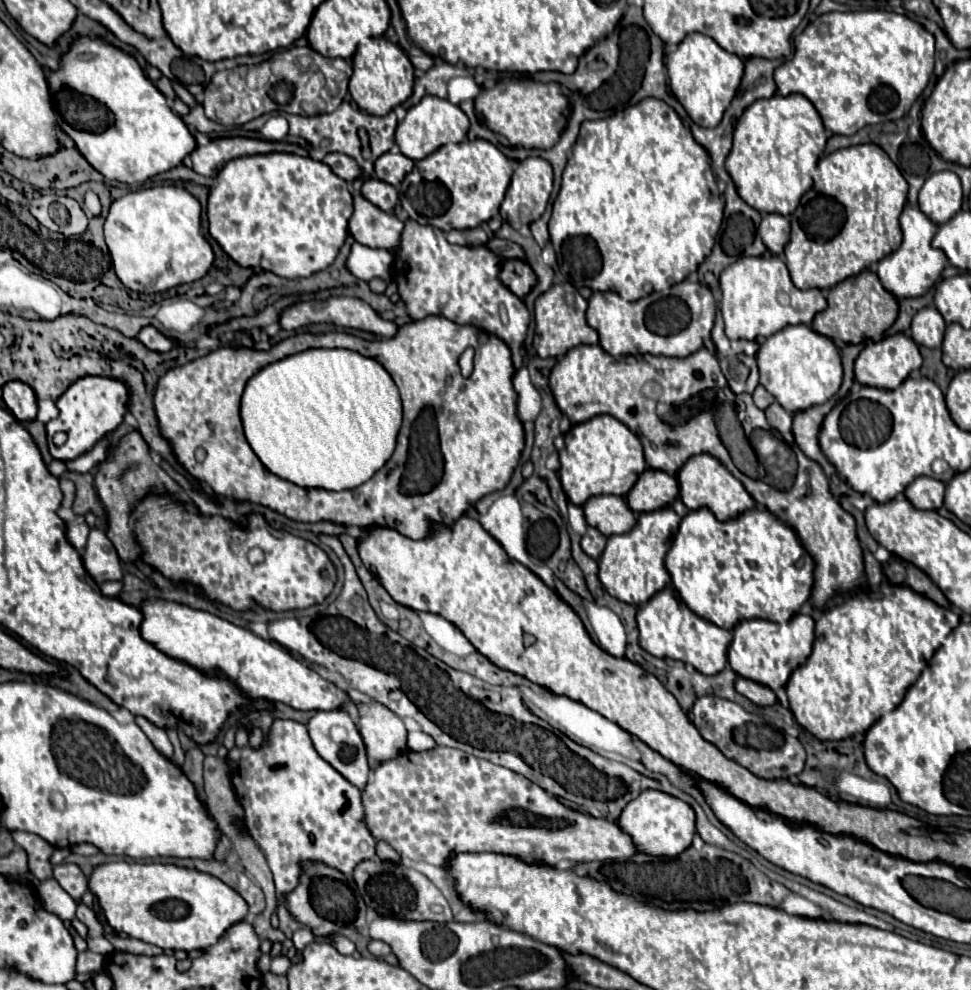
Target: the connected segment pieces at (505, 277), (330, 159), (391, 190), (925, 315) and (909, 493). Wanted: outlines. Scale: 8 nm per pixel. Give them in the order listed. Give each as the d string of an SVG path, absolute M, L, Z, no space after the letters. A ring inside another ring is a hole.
M516 258L502 260L498 278L518 298L524 298L536 284L536 276L534 276L532 268L524 260L516 260Z
M338 152L326 154L326 156L324 156L324 162L332 168L332 172L334 172L336 176L340 176L340 178L346 180L346 182L352 182L352 180L360 174L358 164L356 164L350 156L346 156L346 154L338 154Z
M370 178L362 184L362 196L374 204L376 208L380 208L382 212L392 212L396 202L398 202L398 192L394 186L378 180L378 178Z
M922 308L912 318L910 336L916 344L922 344L926 348L940 348L944 330L946 330L946 322L936 308Z
M922 476L910 482L910 486L904 490L904 496L918 510L938 510L944 502L944 484L940 480Z

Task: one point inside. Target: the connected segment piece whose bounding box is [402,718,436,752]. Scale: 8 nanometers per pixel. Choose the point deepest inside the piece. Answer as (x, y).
(417, 740)

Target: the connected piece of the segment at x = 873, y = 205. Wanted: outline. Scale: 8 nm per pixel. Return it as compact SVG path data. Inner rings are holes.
M874 144L850 146L824 156L818 162L812 178L814 178L814 186L802 196L800 206L790 218L792 238L784 250L784 256L796 288L826 290L850 276L868 270L874 262L880 262L884 256L892 254L894 248L900 246L902 230L898 218L906 204L908 184L900 174L900 170L894 166L894 162L890 162L888 154Z

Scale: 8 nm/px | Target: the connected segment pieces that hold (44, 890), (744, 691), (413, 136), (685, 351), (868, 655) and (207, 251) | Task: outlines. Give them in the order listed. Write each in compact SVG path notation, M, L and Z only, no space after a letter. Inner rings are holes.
M46 878L40 882L38 896L40 896L44 908L50 910L52 914L58 914L62 920L70 922L76 918L74 898L54 878Z
M736 676L734 688L736 688L738 694L746 696L748 700L752 700L758 706L772 706L776 702L776 696L770 688L758 684L758 682L752 682L748 678L742 678L742 676Z
M422 98L422 102L418 106L412 106L406 112L406 118L398 124L396 128L396 144L400 148L400 152L408 158L412 158L414 162L426 158L428 154L432 154L434 150L438 150L444 144L456 144L462 142L466 138L468 132L468 118L466 114L452 102L444 100L444 98Z
M690 280L670 286L664 292L654 292L640 302L626 302L614 292L594 292L586 312L588 324L600 336L600 346L612 356L654 354L684 358L704 346L704 338L710 334L714 318L716 300L712 292Z
M882 584L878 590L862 590L840 606L824 610L816 620L816 638L810 658L794 670L786 684L796 722L818 740L844 740L854 734L864 734L880 716L896 710L908 686L916 682L950 630L952 624L946 620L946 610L908 586Z
M154 186L118 198L104 222L104 236L120 282L134 292L156 294L200 280L214 262L214 250L200 232L200 212L200 202L178 186Z

